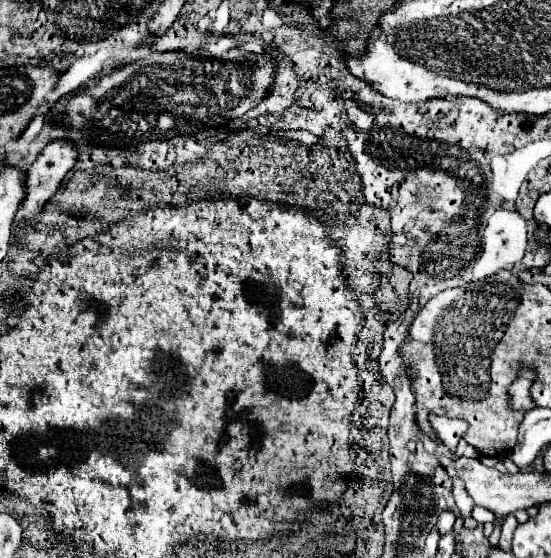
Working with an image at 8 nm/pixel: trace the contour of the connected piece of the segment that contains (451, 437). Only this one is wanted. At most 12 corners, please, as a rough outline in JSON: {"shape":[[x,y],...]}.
{"shape":[[430,415],[438,441],[456,451],[468,429],[462,419]]}

